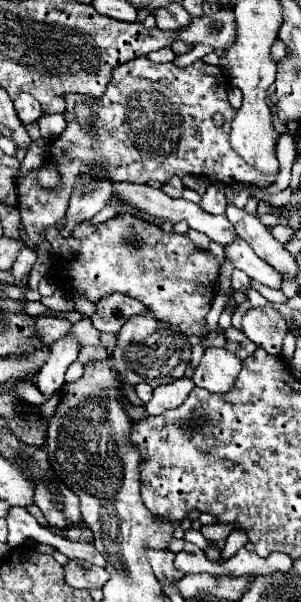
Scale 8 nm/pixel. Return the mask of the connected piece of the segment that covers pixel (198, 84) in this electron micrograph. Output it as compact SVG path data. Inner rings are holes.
M139 57L133 61L127 61L119 67L113 69L111 83L107 85L105 93L101 97L87 97L87 101L95 107L95 119L89 125L83 125L75 121L73 117L67 117L67 127L65 131L51 141L49 155L45 159L45 167L55 167L59 171L59 187L47 191L39 185L39 169L33 169L25 175L25 179L19 183L19 197L21 197L21 221L27 237L35 243L41 245L45 241L45 229L61 223L67 211L69 203L69 189L75 183L75 177L79 173L87 173L89 165L97 161L101 171L109 173L111 181L125 181L125 183L147 183L147 181L159 181L165 183L171 179L171 175L201 175L209 177L211 181L239 181L243 185L255 185L263 187L273 183L275 179L263 179L259 171L251 171L247 163L231 149L229 145L229 131L231 131L231 121L235 117L235 109L227 101L227 75L223 75L221 67L207 65L201 59L195 61L193 65L179 69L175 63L153 63L147 57ZM221 113L225 117L223 125L213 123L213 115Z

